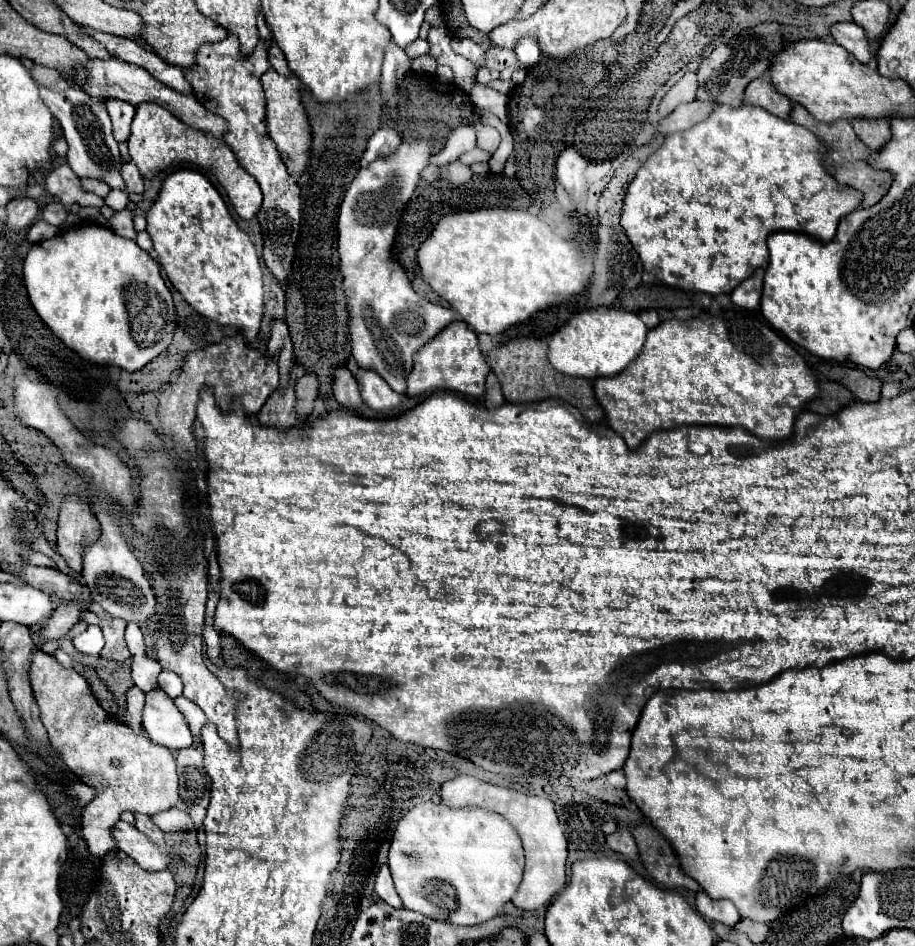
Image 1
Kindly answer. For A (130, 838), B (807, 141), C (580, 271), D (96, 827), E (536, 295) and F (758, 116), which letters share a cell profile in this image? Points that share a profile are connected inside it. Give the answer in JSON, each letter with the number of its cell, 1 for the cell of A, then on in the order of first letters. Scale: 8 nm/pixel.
{"A":1,"B":2,"C":3,"D":4,"E":3,"F":2}

